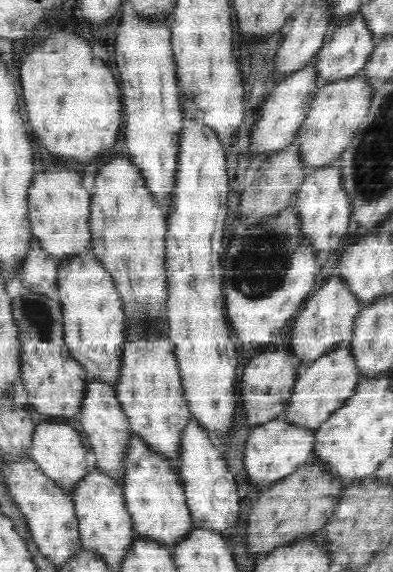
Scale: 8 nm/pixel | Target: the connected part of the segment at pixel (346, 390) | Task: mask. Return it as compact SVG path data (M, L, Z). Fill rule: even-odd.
M343 339L323 355L307 362L298 376L291 400L285 405L284 415L293 423L314 427L316 430L341 405L353 396L353 391L363 377L352 351L351 339Z

